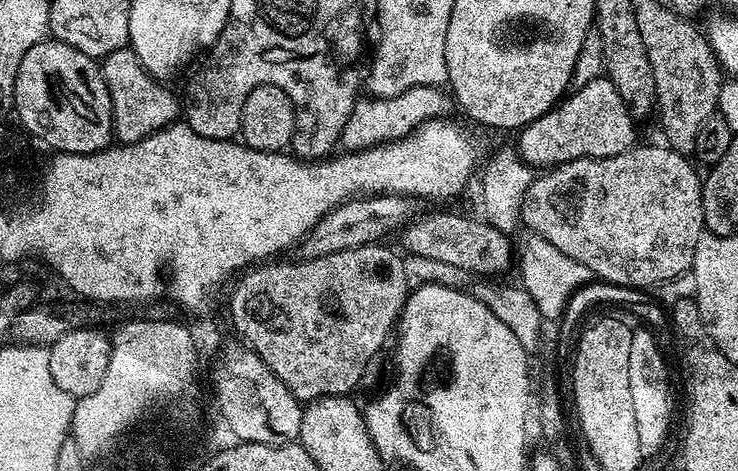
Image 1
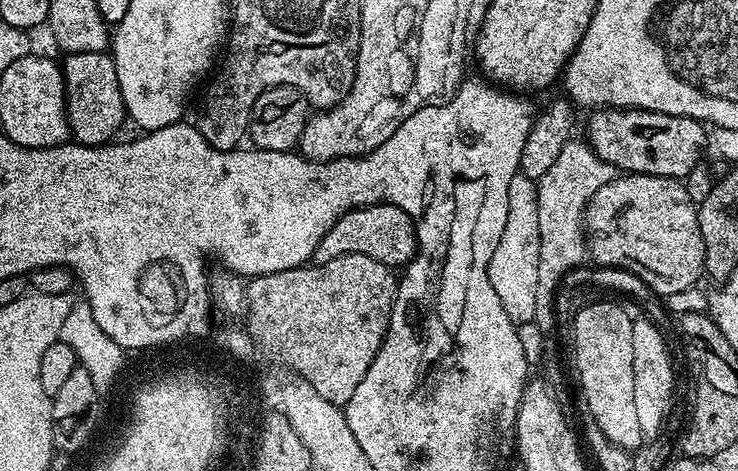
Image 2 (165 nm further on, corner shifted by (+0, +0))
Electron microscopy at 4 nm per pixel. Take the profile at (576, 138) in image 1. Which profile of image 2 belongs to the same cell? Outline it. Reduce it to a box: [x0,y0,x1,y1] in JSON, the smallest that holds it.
[586,108,706,178]

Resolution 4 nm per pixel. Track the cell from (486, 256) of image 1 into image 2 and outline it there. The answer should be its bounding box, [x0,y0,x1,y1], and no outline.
[311,202,417,270]

